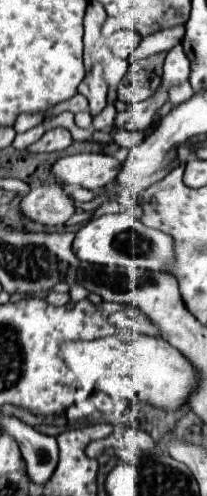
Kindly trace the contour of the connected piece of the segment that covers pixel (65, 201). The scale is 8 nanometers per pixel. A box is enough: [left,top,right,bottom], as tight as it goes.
[20,184,76,226]

